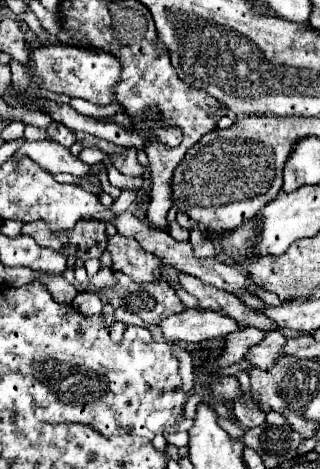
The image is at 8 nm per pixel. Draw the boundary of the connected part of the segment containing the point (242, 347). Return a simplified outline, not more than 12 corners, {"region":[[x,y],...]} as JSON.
{"region":[[244,328],[226,336],[216,366],[232,366],[244,358],[250,346],[266,332]]}

